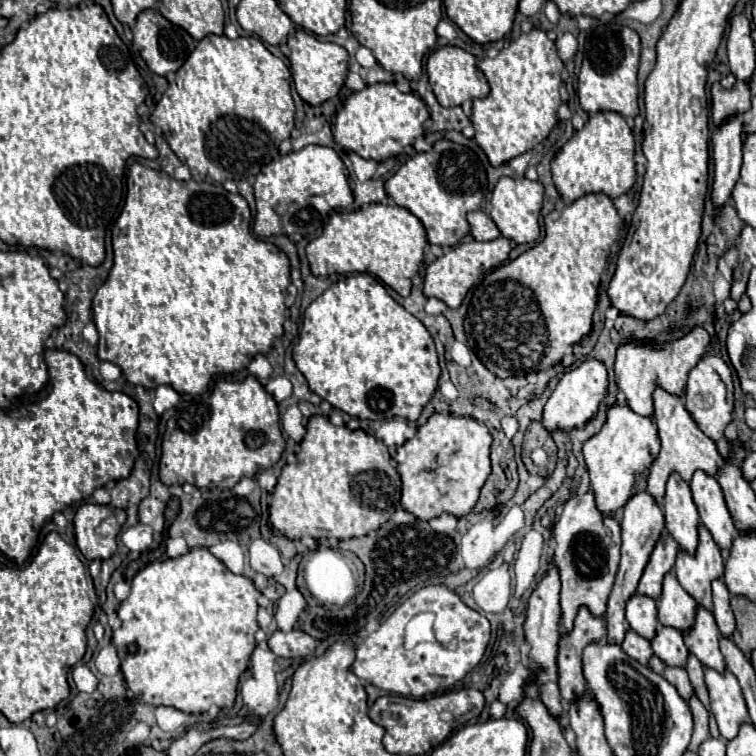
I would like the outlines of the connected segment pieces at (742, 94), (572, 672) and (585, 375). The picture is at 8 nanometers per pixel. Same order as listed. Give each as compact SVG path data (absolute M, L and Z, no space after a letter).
M737 80L730 90L722 89L722 85L712 83L712 117L714 125L720 125L726 117L734 113L742 113L751 107L751 91L746 81Z
M582 605L576 613L572 631L564 631L558 643L558 687L568 703L586 691L586 679L582 677L582 649L600 637L606 637L606 619L592 615L588 607Z
M592 359L592 361L584 361L580 367L564 373L564 377L558 381L554 393L550 395L548 403L544 405L544 413L542 413L542 427L546 431L562 431L562 433L570 433L574 429L584 429L586 423L596 415L598 411L598 403L602 401L602 397L606 395L606 387L608 387L608 373L606 367Z

